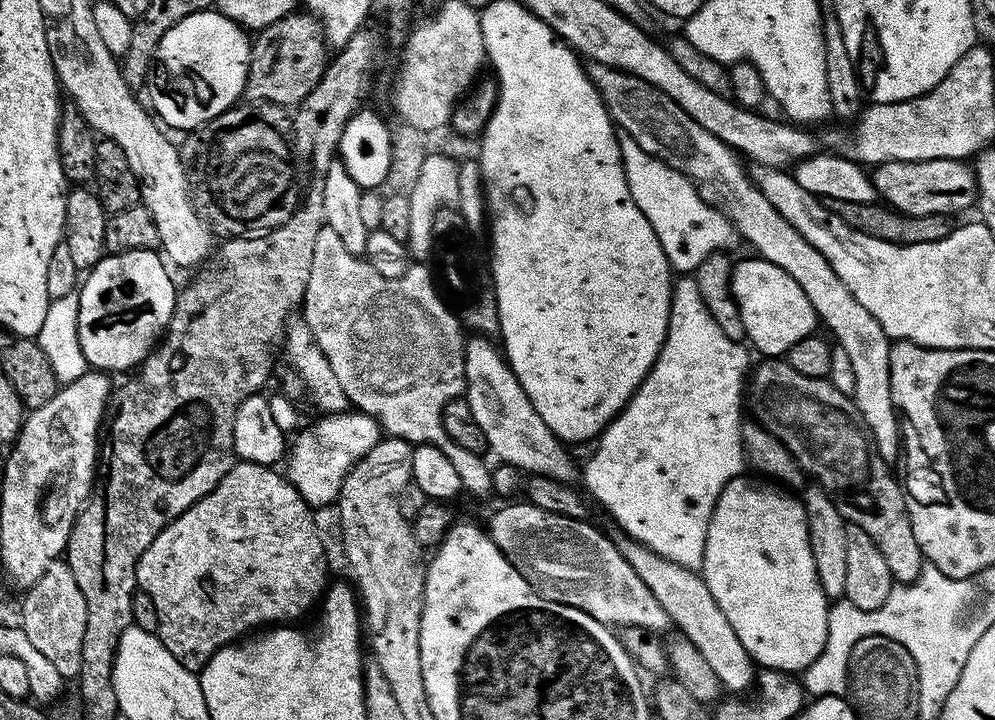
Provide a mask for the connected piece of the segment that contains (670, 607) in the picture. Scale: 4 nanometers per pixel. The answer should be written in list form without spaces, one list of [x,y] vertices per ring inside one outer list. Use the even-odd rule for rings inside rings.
[[[621,535],[615,541],[616,549],[634,566],[634,574],[646,582],[646,590],[658,598],[658,604],[662,610],[666,610],[669,621],[677,624],[679,635],[684,636],[706,658],[706,663],[718,674],[718,682],[721,689],[728,694],[744,694],[748,687],[753,687],[758,676],[758,668],[751,654],[738,642],[738,634],[734,634],[734,626],[730,626],[726,614],[722,614],[722,606],[714,602],[714,594],[706,586],[703,575],[691,568],[683,568],[674,562],[670,562],[654,554],[646,545],[632,537]]]

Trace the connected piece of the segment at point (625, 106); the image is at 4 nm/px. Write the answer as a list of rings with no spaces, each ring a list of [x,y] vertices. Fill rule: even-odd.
[[[589,63],[586,71],[604,99],[612,123],[621,133],[634,138],[646,154],[657,156],[664,164],[687,176],[709,201],[728,204],[726,215],[732,227],[742,240],[744,236],[746,243],[756,247],[755,255],[774,262],[774,266],[786,270],[786,274],[802,286],[802,291],[814,306],[819,323],[832,331],[831,339],[844,351],[846,358],[850,358],[850,366],[854,370],[851,397],[874,438],[880,457],[889,462],[895,461],[895,456],[897,459],[902,452],[902,425],[890,394],[892,344],[874,314],[870,314],[870,310],[866,310],[866,306],[862,306],[862,302],[846,290],[846,282],[834,274],[830,262],[826,262],[826,258],[822,258],[822,254],[818,254],[818,250],[814,250],[814,246],[810,246],[810,242],[806,242],[806,238],[802,238],[802,234],[798,234],[798,230],[794,230],[794,226],[790,226],[790,222],[786,222],[774,206],[770,206],[770,198],[758,190],[749,169],[740,165],[741,157],[731,146],[710,134],[710,130],[702,130],[702,126],[694,122],[694,118],[690,118],[690,114],[686,114],[674,98],[650,86],[650,82],[605,64]]]

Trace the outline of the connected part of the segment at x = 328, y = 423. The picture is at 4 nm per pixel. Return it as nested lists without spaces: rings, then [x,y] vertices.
[[[359,410],[324,414],[319,419],[317,424],[309,426],[308,432],[297,438],[293,448],[291,445],[286,460],[288,479],[310,506],[328,504],[331,500],[333,503],[339,497],[349,470],[363,456],[370,454],[370,450],[374,450],[374,446],[382,439],[380,423]]]

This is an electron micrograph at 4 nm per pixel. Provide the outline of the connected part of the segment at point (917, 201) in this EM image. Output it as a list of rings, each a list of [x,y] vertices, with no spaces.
[[[891,160],[875,165],[871,173],[877,197],[905,216],[964,212],[978,200],[976,175],[964,160]]]

